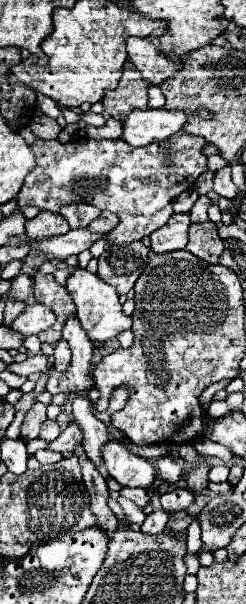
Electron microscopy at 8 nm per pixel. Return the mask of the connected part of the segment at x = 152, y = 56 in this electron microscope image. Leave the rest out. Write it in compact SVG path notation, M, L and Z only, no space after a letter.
M128 37L126 49L128 49L128 59L132 61L132 65L144 75L146 81L150 81L154 85L160 85L164 79L172 77L182 67L182 63L178 59L172 61L164 53L160 53L150 43L150 39Z

